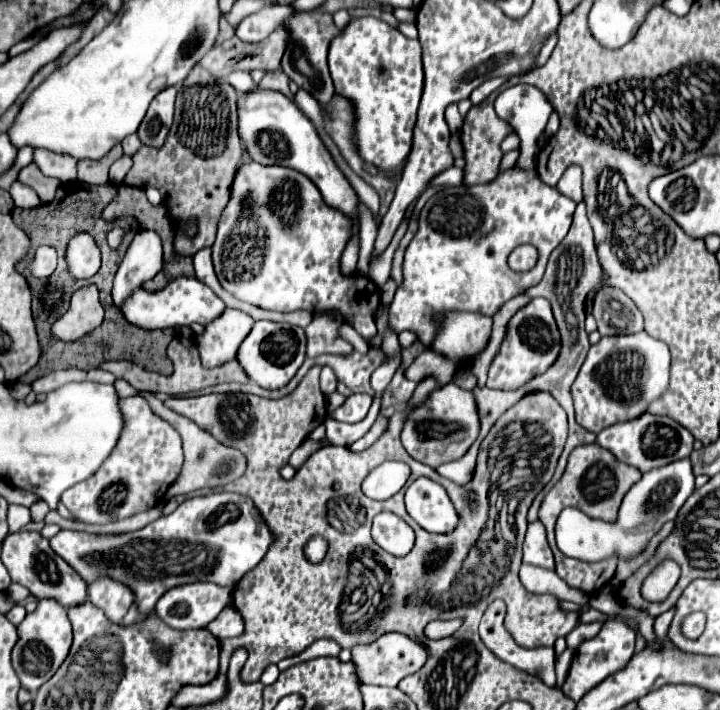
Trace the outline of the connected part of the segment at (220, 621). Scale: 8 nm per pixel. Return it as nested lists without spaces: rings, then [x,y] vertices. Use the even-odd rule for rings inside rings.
[[[233,604],[227,605],[208,627],[206,627],[214,637],[226,639],[226,637],[238,637],[244,629],[244,621],[240,612]]]

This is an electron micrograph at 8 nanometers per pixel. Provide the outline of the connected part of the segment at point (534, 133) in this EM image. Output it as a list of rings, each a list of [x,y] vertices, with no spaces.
[[[516,85],[516,87],[508,87],[506,91],[502,91],[496,97],[494,109],[496,109],[496,115],[500,119],[504,119],[518,133],[518,137],[520,137],[520,159],[518,159],[518,167],[522,167],[522,169],[534,169],[536,153],[538,153],[536,141],[538,141],[538,137],[542,135],[542,131],[546,127],[546,121],[548,121],[548,117],[552,113],[552,105],[546,101],[544,93],[540,93],[536,87]]]

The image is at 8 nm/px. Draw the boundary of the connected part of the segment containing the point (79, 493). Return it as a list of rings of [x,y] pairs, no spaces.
[[[142,397],[122,398],[120,409],[124,413],[124,433],[120,433],[116,449],[90,479],[70,487],[62,495],[62,503],[74,513],[78,521],[108,523],[152,509],[180,473],[184,457],[182,441],[176,429],[156,417]]]

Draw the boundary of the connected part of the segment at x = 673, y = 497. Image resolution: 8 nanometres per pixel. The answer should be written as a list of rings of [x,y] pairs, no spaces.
[[[688,457],[664,467],[652,469],[644,473],[642,479],[626,493],[616,523],[592,519],[574,507],[564,509],[556,523],[558,549],[564,555],[580,559],[580,561],[602,561],[610,555],[618,555],[618,557],[636,555],[646,547],[648,539],[666,521],[676,519],[680,507],[692,495],[692,491],[694,491],[694,473],[692,473],[692,463]]]

